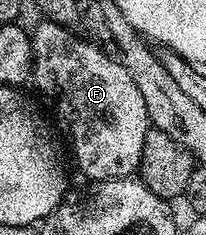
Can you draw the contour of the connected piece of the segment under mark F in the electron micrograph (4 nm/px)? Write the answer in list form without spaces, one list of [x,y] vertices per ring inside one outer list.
[[[52,24],[40,27],[30,45],[36,48],[31,78],[36,78],[44,93],[60,91],[60,111],[68,115],[68,131],[76,139],[76,155],[80,155],[84,171],[88,175],[109,175],[111,179],[135,176],[144,161],[144,145],[150,130],[147,118],[132,119],[130,115],[130,99],[143,100],[141,90],[132,87],[132,79],[112,59],[104,59],[100,51]]]

